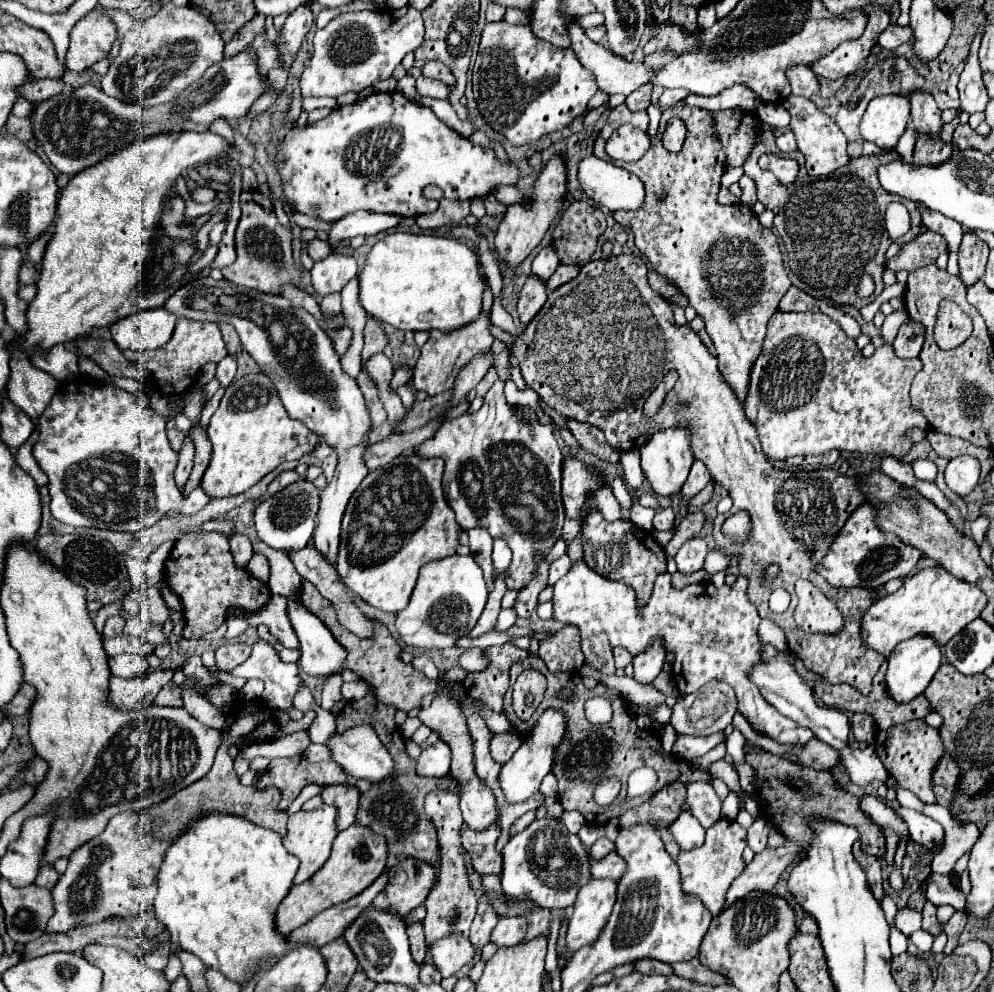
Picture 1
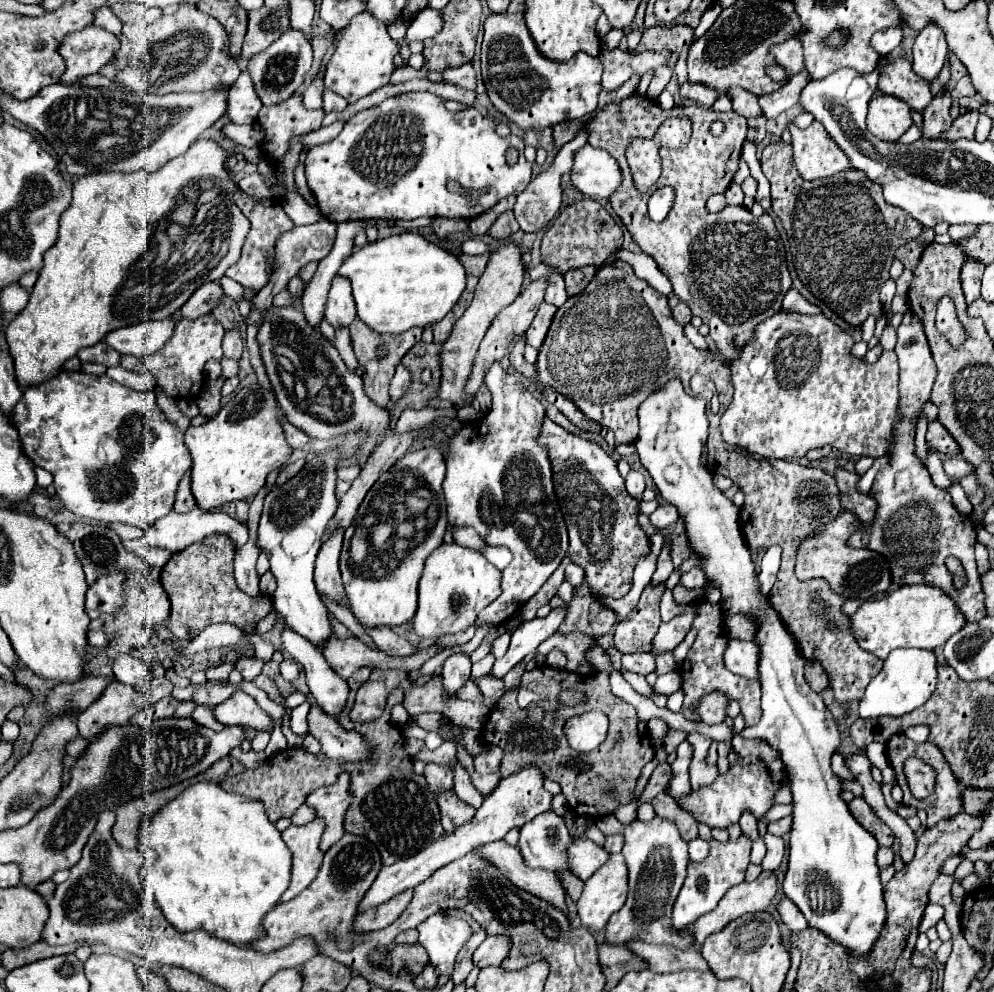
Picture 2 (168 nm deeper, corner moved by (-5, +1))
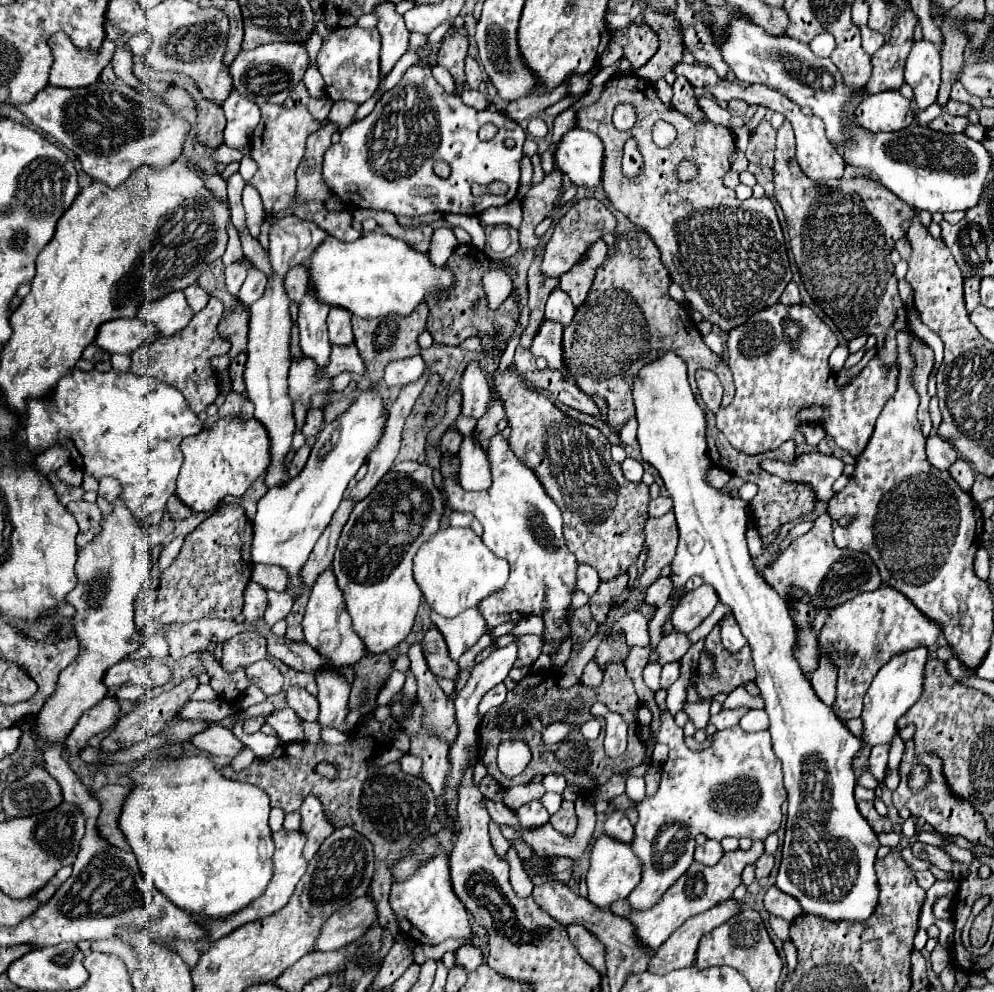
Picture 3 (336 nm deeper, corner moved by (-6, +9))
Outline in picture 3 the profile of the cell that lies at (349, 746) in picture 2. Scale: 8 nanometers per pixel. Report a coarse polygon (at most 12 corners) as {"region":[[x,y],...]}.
{"region":[[305,688],[285,690],[287,706],[307,722],[317,720],[319,700]]}

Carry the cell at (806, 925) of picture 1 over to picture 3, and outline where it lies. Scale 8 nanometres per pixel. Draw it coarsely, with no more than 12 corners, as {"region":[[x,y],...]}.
{"region":[[771,886],[765,910],[793,922],[803,910],[793,896]]}

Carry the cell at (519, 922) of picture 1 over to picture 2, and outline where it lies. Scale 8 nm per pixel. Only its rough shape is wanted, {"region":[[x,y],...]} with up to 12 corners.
{"region":[[488,936],[474,952],[478,968],[498,966],[508,954],[508,940]]}

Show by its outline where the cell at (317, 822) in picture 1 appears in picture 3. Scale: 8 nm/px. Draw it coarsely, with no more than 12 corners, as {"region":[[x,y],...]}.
{"region":[[273,832],[275,874],[263,896],[229,918],[205,920],[211,942],[281,910],[305,874],[305,832]]}

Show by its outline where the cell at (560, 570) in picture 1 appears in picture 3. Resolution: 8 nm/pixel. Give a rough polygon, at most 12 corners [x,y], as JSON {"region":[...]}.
{"region":[[589,564],[577,568],[577,588],[587,596],[599,586],[597,570]]}

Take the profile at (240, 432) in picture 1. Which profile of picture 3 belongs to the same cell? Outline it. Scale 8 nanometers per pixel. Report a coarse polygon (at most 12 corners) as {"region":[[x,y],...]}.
{"region":[[239,414],[181,442],[175,494],[195,512],[267,472],[265,426]]}

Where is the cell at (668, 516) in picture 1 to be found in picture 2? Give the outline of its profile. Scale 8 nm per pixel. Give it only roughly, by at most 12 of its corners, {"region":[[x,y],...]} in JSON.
{"region":[[672,504],[656,508],[650,522],[656,528],[676,522],[678,512]]}

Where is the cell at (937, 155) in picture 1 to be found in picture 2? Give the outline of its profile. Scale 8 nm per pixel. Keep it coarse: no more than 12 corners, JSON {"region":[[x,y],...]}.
{"region":[[934,86],[922,112],[924,138],[952,126],[950,86]]}

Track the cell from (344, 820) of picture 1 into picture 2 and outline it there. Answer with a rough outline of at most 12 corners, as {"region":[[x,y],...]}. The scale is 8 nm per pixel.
{"region":[[348,778],[314,790],[306,804],[324,820],[320,850],[344,836]]}

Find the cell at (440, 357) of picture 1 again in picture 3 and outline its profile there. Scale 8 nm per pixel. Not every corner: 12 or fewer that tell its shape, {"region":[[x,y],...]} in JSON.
{"region":[[477,362],[461,376],[465,416],[481,418],[489,402],[489,386]]}

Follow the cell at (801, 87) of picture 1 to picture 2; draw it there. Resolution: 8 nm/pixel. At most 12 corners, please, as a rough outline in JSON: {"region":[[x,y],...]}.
{"region":[[798,38],[770,46],[770,54],[798,74],[804,68]]}

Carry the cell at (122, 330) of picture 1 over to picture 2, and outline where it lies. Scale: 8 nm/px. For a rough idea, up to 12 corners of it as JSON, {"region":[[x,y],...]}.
{"region":[[172,318],[106,334],[120,354],[146,358],[174,332]]}

